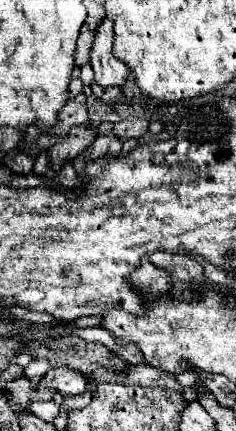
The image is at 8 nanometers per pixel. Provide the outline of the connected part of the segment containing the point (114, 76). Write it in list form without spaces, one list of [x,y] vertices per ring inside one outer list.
[[[103,19],[97,29],[91,53],[91,67],[95,71],[95,83],[103,89],[125,87],[129,69],[125,69],[125,65],[121,65],[121,61],[113,55],[113,23],[109,19]]]

